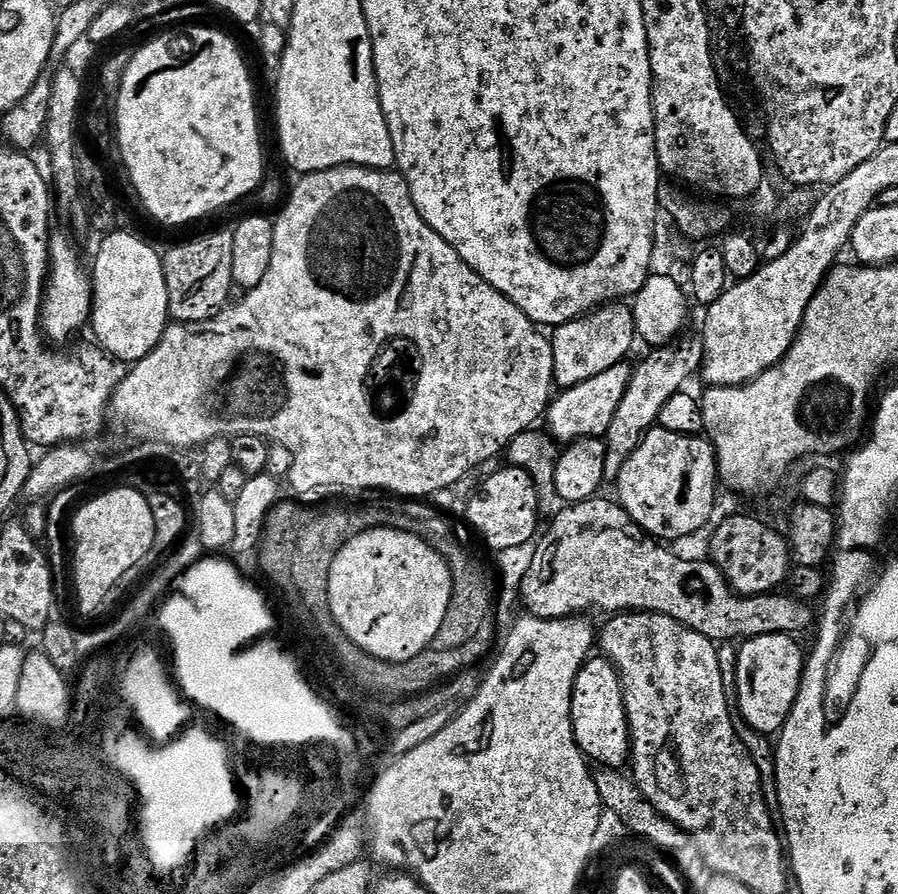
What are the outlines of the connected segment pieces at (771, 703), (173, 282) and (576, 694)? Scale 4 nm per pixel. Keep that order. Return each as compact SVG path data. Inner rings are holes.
M766 634L755 636L739 645L737 654L737 690L739 712L745 725L754 731L779 733L792 712L803 678L806 652L792 634Z
M212 232L197 240L188 240L177 248L163 253L166 290L168 291L168 315L177 324L197 324L211 320L224 311L228 304L226 294L233 278L234 233Z
M596 654L580 667L572 691L572 729L578 746L589 761L597 760L600 768L623 769L629 763L632 739L628 737L628 719L622 698L620 676L616 667Z

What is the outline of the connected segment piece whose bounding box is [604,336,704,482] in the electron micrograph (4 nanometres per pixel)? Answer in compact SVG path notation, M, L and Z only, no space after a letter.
M677 337L669 344L659 345L632 371L630 386L611 419L610 429L604 437L607 446L605 481L614 482L619 479L621 470L629 460L630 454L639 446L645 433L657 425L666 402L681 393L686 381L703 367L704 341L699 337Z

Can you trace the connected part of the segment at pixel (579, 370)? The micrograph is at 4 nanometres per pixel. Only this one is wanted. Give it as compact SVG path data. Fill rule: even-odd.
M613 302L610 304L603 305L585 315L578 317L576 320L571 320L565 324L555 325L554 331L551 333L550 339L552 342L552 353L554 354L554 384L557 389L563 390L565 388L573 388L578 386L578 382L586 382L586 378L594 378L594 374L602 374L602 370L610 370L610 366L621 363L625 359L624 356L632 348L632 343L637 343L638 337L636 334L636 323L634 322L634 314L632 313L631 307L624 302Z

